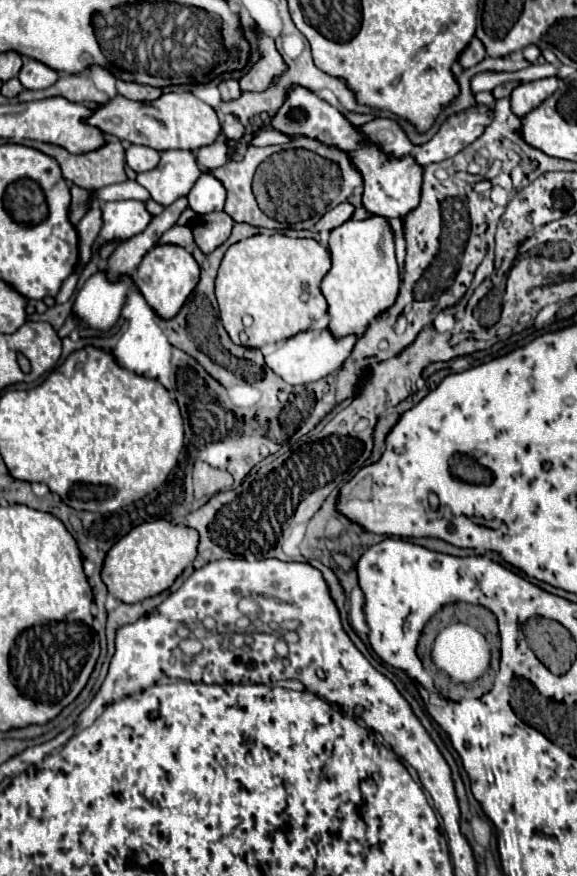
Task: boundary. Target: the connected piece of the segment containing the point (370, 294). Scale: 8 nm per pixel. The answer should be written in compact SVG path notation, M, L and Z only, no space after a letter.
M381 216L367 220L347 220L329 236L331 270L321 282L321 292L329 304L329 330L335 338L349 334L363 336L369 322L391 308L399 292L399 266L395 260L393 230Z

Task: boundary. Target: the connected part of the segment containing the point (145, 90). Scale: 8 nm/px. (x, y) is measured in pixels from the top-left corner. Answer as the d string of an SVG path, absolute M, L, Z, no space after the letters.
M117 80L117 92L135 102L151 102L163 94L163 90L159 90L159 88L143 86L143 84L135 84L135 82L123 82L123 80Z

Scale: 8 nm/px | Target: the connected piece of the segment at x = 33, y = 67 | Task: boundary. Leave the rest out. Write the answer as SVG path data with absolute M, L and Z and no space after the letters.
M23 58L23 68L17 78L27 90L43 90L57 82L57 72L47 68L45 64L39 64L37 60Z

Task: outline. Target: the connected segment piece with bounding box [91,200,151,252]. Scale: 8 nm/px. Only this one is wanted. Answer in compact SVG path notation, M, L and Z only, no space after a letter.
M119 200L119 202L105 202L101 206L101 218L103 228L97 240L93 242L91 252L99 252L105 244L113 240L125 242L141 234L149 224L151 214L139 200Z

